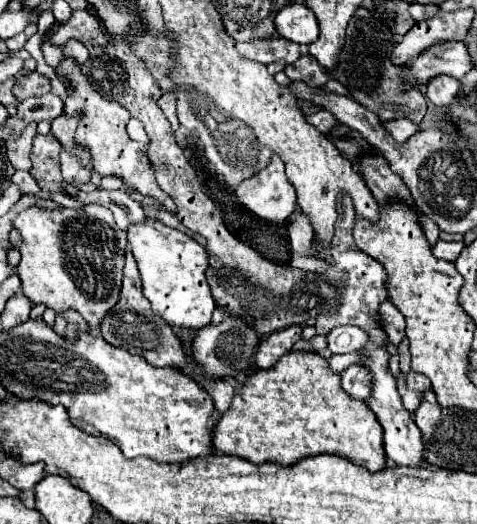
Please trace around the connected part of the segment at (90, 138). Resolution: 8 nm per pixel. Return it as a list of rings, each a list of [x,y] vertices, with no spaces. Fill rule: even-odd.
[[[71,57],[61,59],[61,63],[55,67],[55,73],[57,73],[57,77],[63,81],[63,85],[67,89],[67,95],[63,99],[63,103],[65,103],[63,115],[67,119],[79,117],[79,127],[75,131],[75,141],[89,151],[93,169],[99,175],[103,175],[103,177],[105,175],[119,175],[119,177],[123,177],[123,181],[127,185],[135,187],[143,195],[151,195],[151,197],[159,199],[161,203],[165,203],[167,211],[175,213],[173,199],[167,193],[163,193],[161,187],[155,181],[155,173],[151,171],[151,163],[149,163],[149,157],[145,153],[145,147],[141,143],[133,141],[127,135],[125,127],[127,127],[127,123],[131,119],[129,111],[123,105],[119,105],[115,101],[107,101],[105,97],[101,97],[91,87],[91,83],[83,77],[81,65],[75,63],[75,59],[71,59]]]

